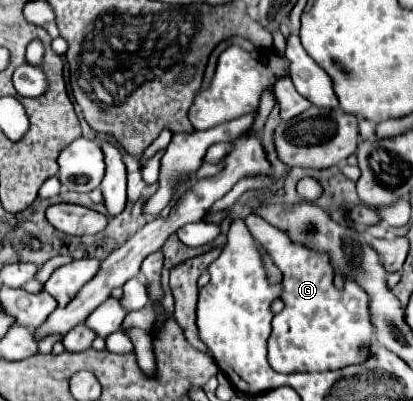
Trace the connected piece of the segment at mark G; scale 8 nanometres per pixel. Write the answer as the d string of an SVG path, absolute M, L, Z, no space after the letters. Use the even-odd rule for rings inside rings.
M251 212L245 222L253 238L269 252L275 266L283 272L281 300L285 308L273 318L273 330L267 340L271 368L281 374L323 372L353 366L369 358L373 322L365 290L349 276L343 276L343 286L337 288L337 272L329 256L293 242L283 230L277 230L261 216Z

